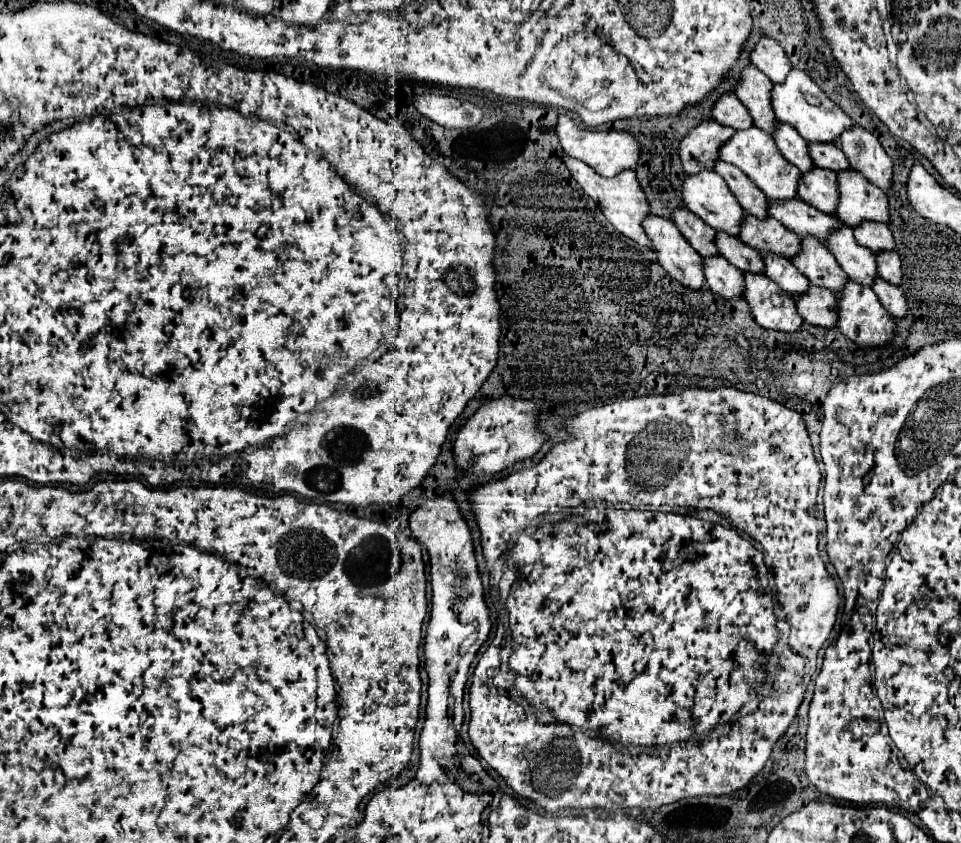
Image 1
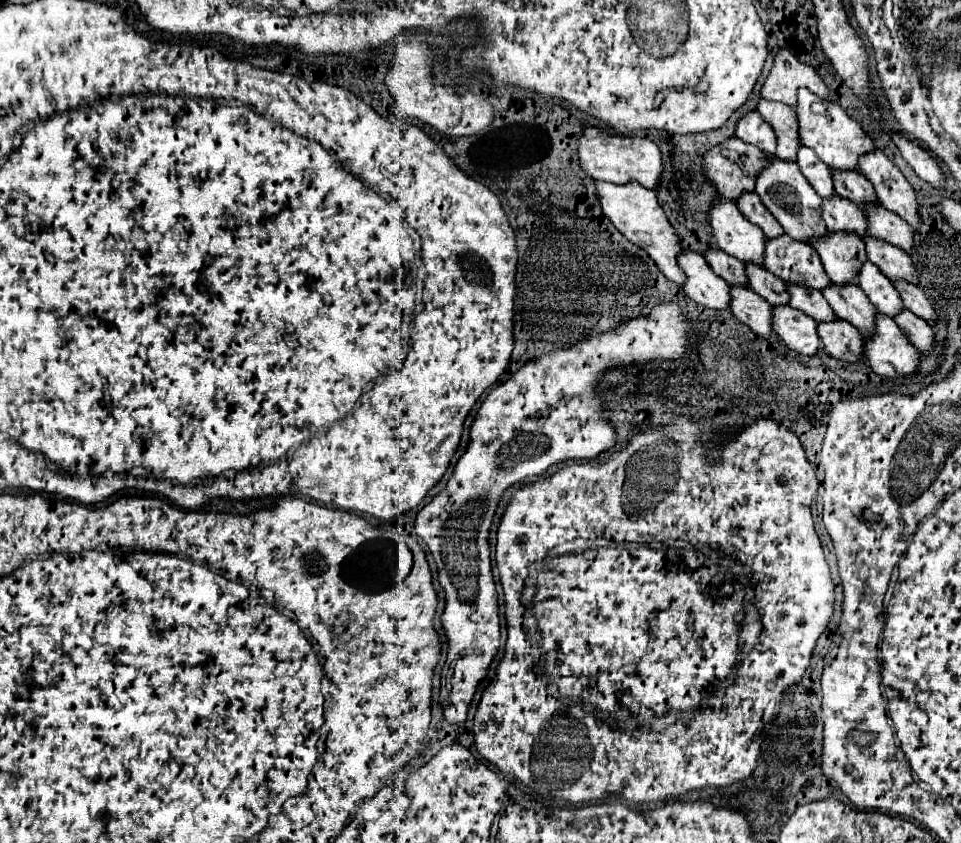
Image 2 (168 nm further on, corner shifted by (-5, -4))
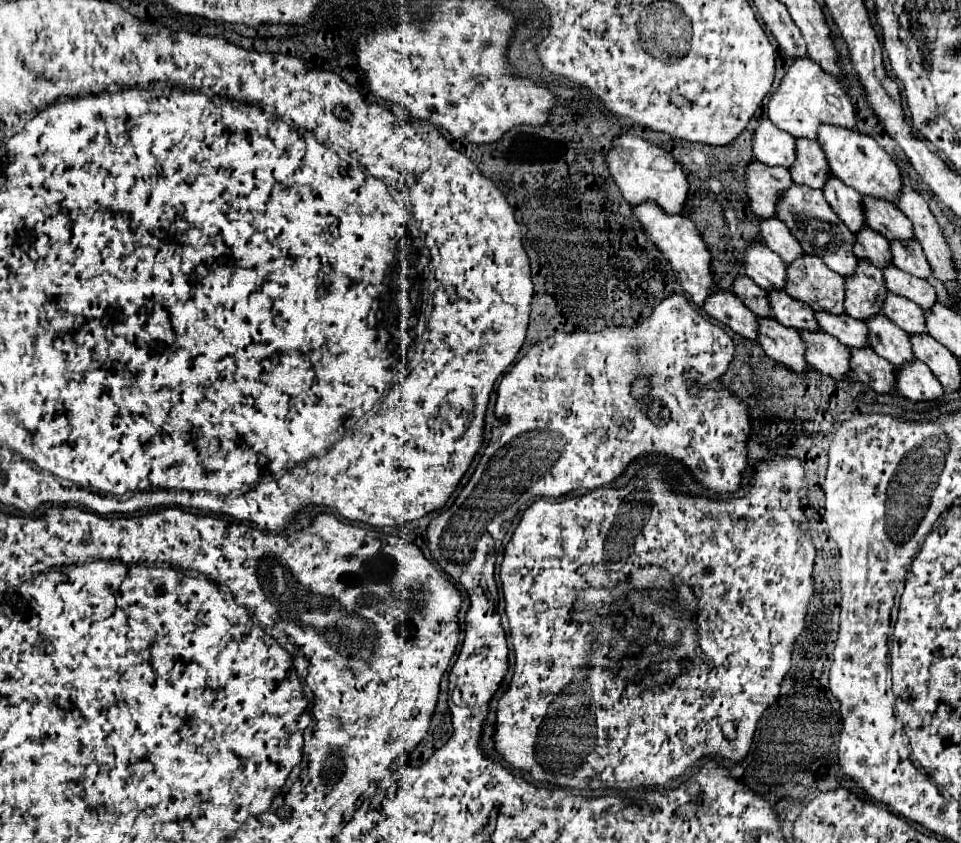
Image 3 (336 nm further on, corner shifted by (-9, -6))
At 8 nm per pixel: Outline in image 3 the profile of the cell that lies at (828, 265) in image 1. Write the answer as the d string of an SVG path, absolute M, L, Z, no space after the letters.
M877 314L873 318L865 320L865 326L869 330L869 346L885 360L893 362L893 366L903 364L905 360L913 360L913 352L909 346L909 336L905 330L889 322L883 314Z

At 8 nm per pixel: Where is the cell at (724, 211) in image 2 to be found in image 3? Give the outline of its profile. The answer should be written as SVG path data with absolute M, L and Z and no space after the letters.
M749 242L745 246L745 274L753 278L763 290L775 290L785 286L785 264L779 254L769 250L765 242Z

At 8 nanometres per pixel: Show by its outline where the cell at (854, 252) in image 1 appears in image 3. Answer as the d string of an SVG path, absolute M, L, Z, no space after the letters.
M887 292L883 302L883 314L905 332L927 332L923 310L915 302L899 298L899 294Z

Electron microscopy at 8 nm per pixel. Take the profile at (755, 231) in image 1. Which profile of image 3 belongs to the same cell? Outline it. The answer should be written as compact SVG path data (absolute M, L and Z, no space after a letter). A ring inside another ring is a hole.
M805 254L787 266L785 292L813 310L827 310L833 314L843 312L843 278L833 274L815 254ZM817 302L817 304L813 304Z

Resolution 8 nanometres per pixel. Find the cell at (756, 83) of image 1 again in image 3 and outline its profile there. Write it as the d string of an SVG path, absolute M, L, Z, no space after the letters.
M795 138L795 144L797 162L793 162L793 168L789 168L793 182L807 184L811 188L823 188L829 174L829 164L821 146L809 138Z

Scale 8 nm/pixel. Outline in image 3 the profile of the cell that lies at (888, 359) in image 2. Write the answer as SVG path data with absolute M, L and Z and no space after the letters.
M919 358L895 368L895 384L897 392L909 400L937 400L943 394L943 386Z

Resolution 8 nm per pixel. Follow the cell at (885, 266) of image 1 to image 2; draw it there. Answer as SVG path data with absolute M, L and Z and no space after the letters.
M895 284L897 292L901 292L901 298L905 302L905 308L909 308L913 314L921 316L927 322L937 322L937 312L931 306L931 302L925 298L923 290L913 284Z

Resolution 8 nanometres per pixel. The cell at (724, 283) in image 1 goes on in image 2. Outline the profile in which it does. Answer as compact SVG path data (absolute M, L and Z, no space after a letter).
M731 288L733 292L733 304L731 312L733 316L747 324L757 336L771 338L773 332L773 308L769 302L761 300L753 290L749 288Z

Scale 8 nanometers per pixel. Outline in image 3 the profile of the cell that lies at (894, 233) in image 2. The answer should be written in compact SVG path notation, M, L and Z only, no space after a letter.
M891 242L891 254L893 254L893 264L913 276L927 278L931 274L931 266L921 250L921 246L915 242Z

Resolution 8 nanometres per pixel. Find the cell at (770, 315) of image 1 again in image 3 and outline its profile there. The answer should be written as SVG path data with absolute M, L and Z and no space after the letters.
M799 330L807 346L807 362L821 370L823 374L833 376L835 380L845 380L849 372L849 350L841 346L831 334L813 334L811 330Z

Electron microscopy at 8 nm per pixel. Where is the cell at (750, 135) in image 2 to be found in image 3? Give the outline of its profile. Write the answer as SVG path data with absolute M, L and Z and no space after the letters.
M763 118L753 132L753 156L767 166L789 168L795 160L795 138Z

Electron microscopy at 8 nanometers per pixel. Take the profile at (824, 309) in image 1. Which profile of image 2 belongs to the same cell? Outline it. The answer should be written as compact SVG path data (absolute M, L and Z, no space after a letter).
M835 320L833 324L819 324L819 336L829 356L843 362L857 362L865 352L863 334L847 322Z

